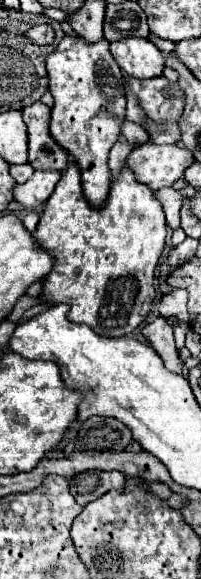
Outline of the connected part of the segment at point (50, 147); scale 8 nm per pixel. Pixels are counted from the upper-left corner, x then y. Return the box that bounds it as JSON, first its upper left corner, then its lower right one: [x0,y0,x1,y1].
[22,102,70,172]

